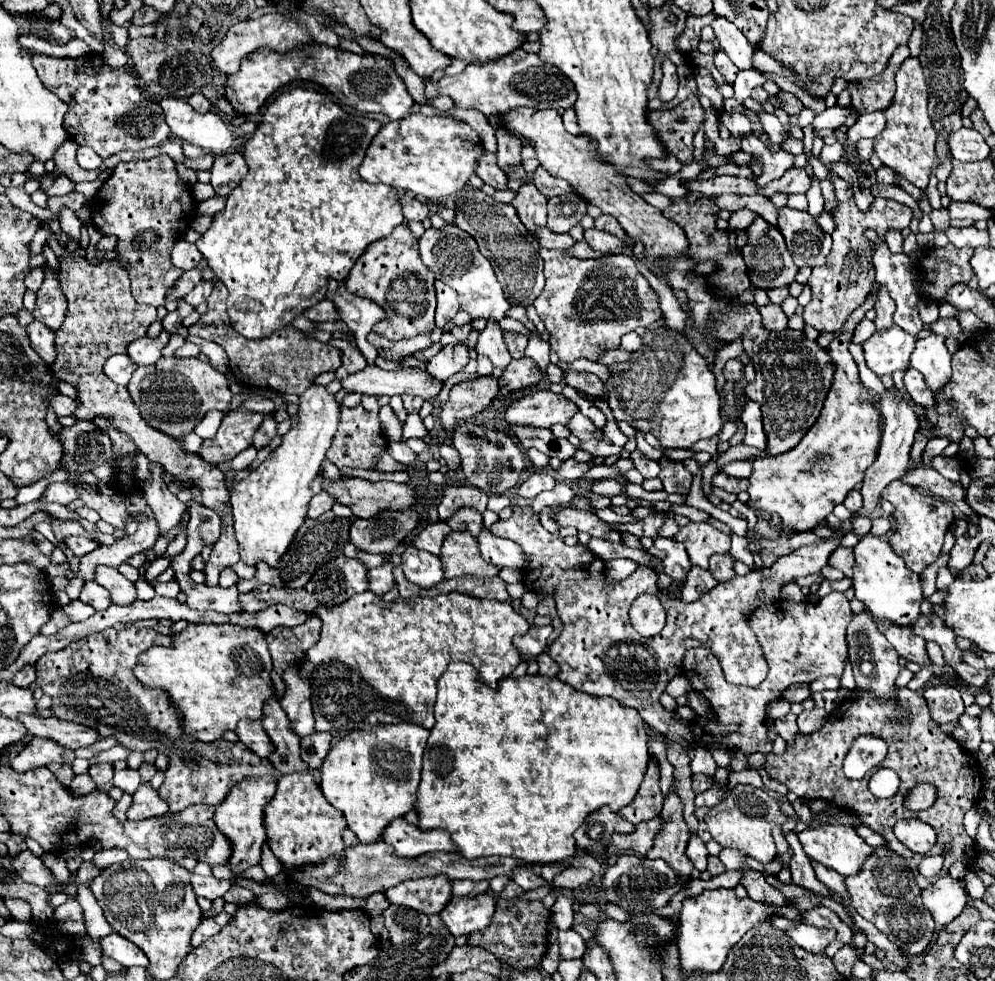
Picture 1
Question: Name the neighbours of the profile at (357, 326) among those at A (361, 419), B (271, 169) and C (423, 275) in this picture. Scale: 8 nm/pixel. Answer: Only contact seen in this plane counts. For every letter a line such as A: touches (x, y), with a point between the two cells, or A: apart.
A: apart
B: touches (327, 284)
C: touches (369, 298)

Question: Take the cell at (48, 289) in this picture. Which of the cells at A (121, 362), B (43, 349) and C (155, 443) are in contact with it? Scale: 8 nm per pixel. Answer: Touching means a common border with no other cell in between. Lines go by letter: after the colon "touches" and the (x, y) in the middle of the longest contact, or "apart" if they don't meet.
A: apart
B: touches (45, 324)
C: touches (66, 300)

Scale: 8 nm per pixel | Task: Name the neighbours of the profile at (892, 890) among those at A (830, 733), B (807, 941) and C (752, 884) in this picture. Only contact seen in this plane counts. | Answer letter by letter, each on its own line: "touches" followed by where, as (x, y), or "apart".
A: touches (907, 863)
B: apart
C: apart

